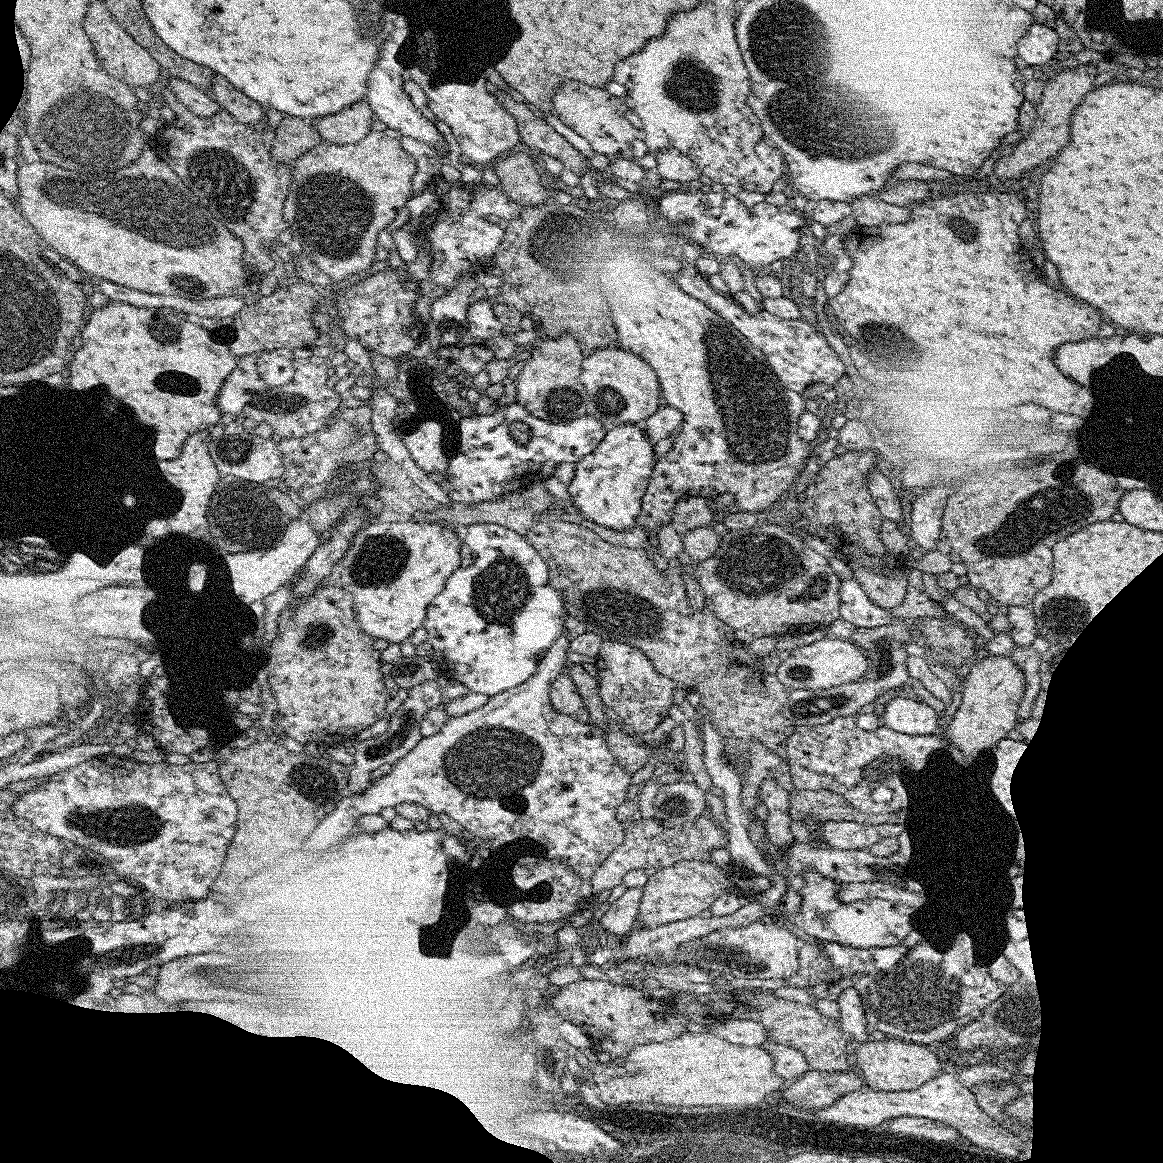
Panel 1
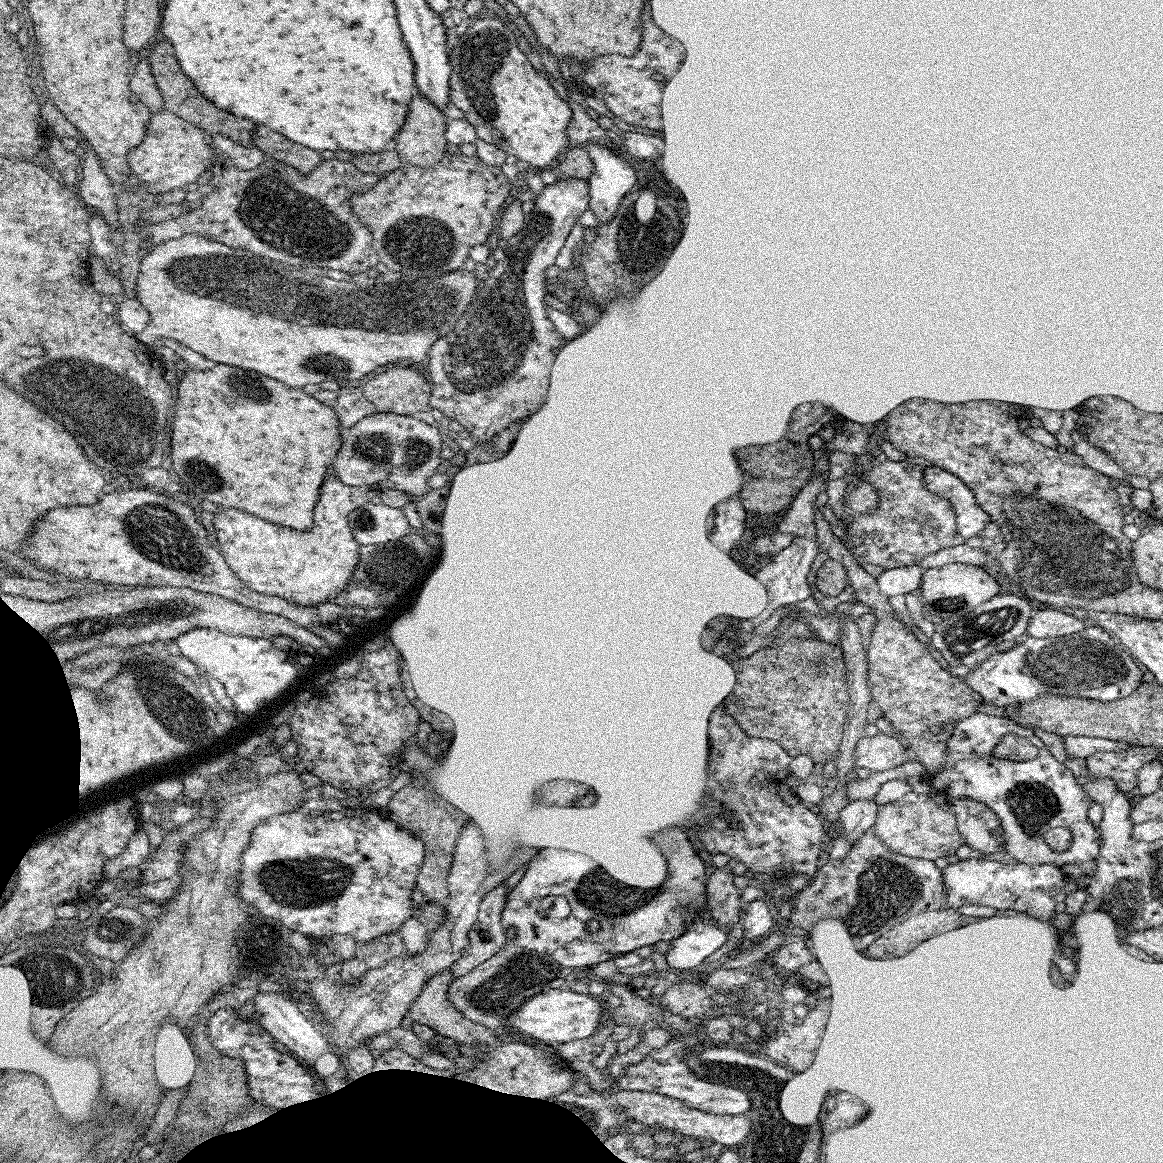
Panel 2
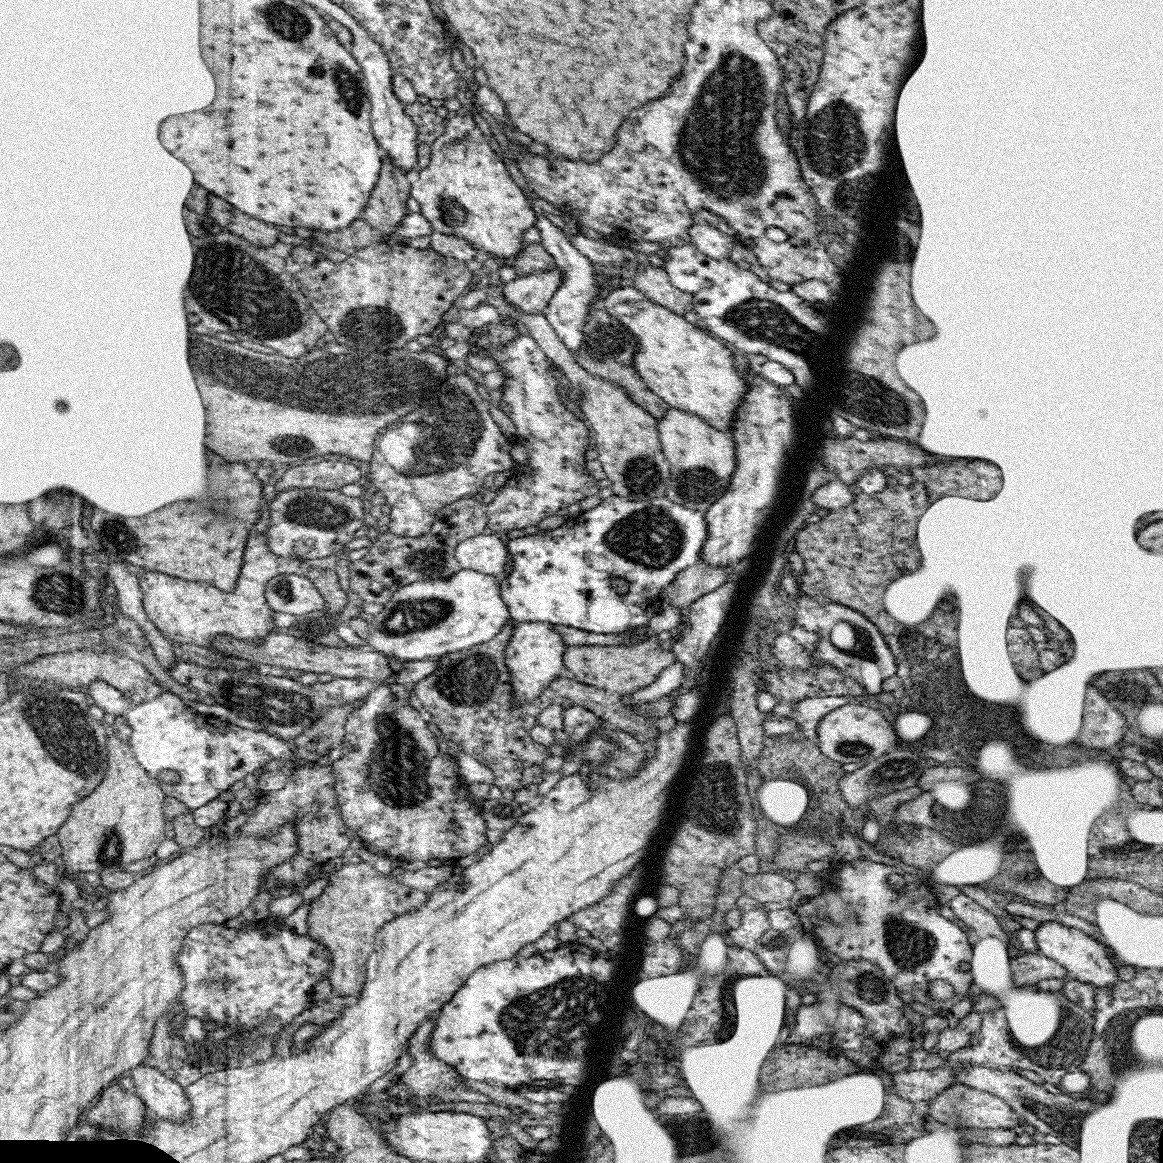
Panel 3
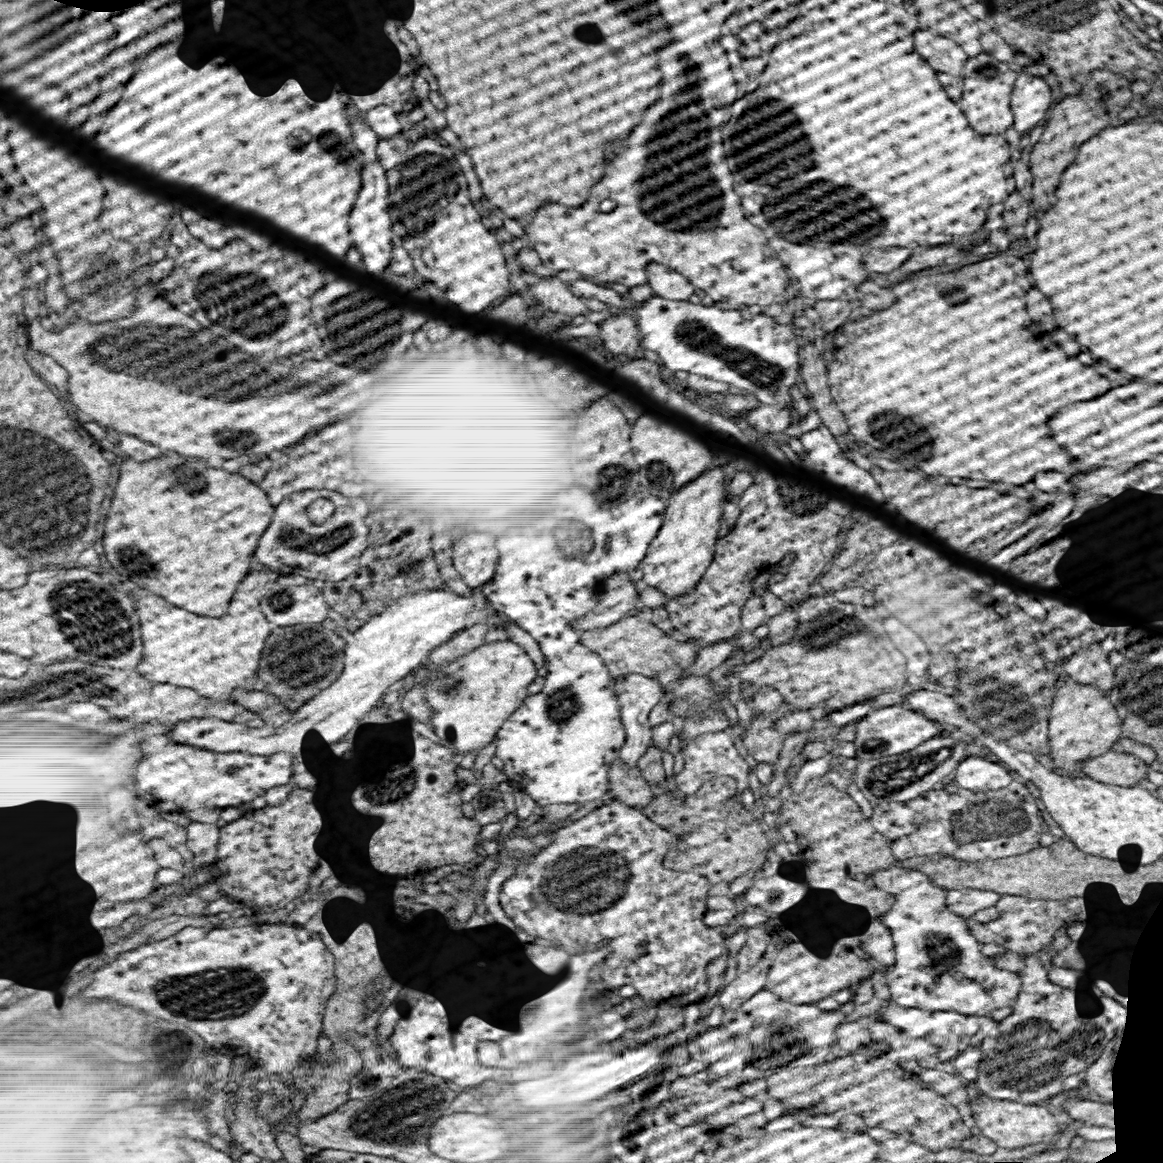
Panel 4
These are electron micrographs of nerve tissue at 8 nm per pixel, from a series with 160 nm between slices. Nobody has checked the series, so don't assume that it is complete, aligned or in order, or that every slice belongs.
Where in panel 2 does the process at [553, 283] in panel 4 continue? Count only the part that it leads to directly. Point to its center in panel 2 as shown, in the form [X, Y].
[583, 130]

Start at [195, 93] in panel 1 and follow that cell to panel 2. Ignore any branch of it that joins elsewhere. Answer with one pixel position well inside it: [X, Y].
[245, 157]

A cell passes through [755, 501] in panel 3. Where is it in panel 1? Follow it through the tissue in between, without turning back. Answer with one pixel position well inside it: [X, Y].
[606, 487]

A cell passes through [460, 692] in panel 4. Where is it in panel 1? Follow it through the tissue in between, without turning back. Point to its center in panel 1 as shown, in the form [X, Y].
[394, 570]

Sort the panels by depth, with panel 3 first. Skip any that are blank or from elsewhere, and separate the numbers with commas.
3, 2, 4, 1

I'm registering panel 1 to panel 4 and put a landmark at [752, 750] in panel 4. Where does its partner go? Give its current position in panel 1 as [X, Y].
[672, 661]

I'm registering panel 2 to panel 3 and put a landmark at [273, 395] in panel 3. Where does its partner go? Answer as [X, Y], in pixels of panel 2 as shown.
[328, 317]

